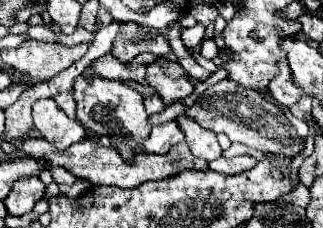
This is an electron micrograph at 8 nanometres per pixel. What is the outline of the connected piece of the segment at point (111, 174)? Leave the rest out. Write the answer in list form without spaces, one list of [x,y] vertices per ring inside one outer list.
[[[27,137],[25,141],[19,141],[17,145],[25,155],[45,157],[53,167],[55,165],[65,165],[71,173],[91,181],[93,185],[117,185],[121,189],[133,189],[133,187],[137,187],[141,183],[147,183],[147,181],[161,181],[161,179],[179,175],[181,171],[187,171],[187,169],[199,169],[199,171],[207,171],[209,169],[207,161],[197,159],[197,157],[191,155],[191,151],[187,149],[185,141],[175,145],[175,149],[171,149],[167,155],[137,155],[133,161],[125,161],[113,147],[101,147],[101,145],[93,143],[91,139],[75,143],[65,151],[55,149],[49,141],[33,139],[33,137]]]

